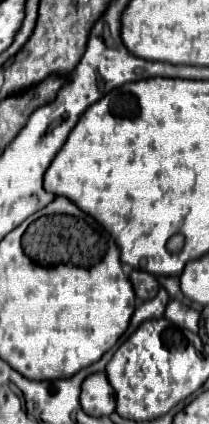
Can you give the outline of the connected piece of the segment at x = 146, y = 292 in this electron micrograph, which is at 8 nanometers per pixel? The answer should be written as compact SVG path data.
M132 271L130 273L130 281L134 285L134 291L136 291L136 297L140 301L148 301L148 299L154 299L154 295L158 293L160 289L160 283L154 275L146 273L146 271Z

